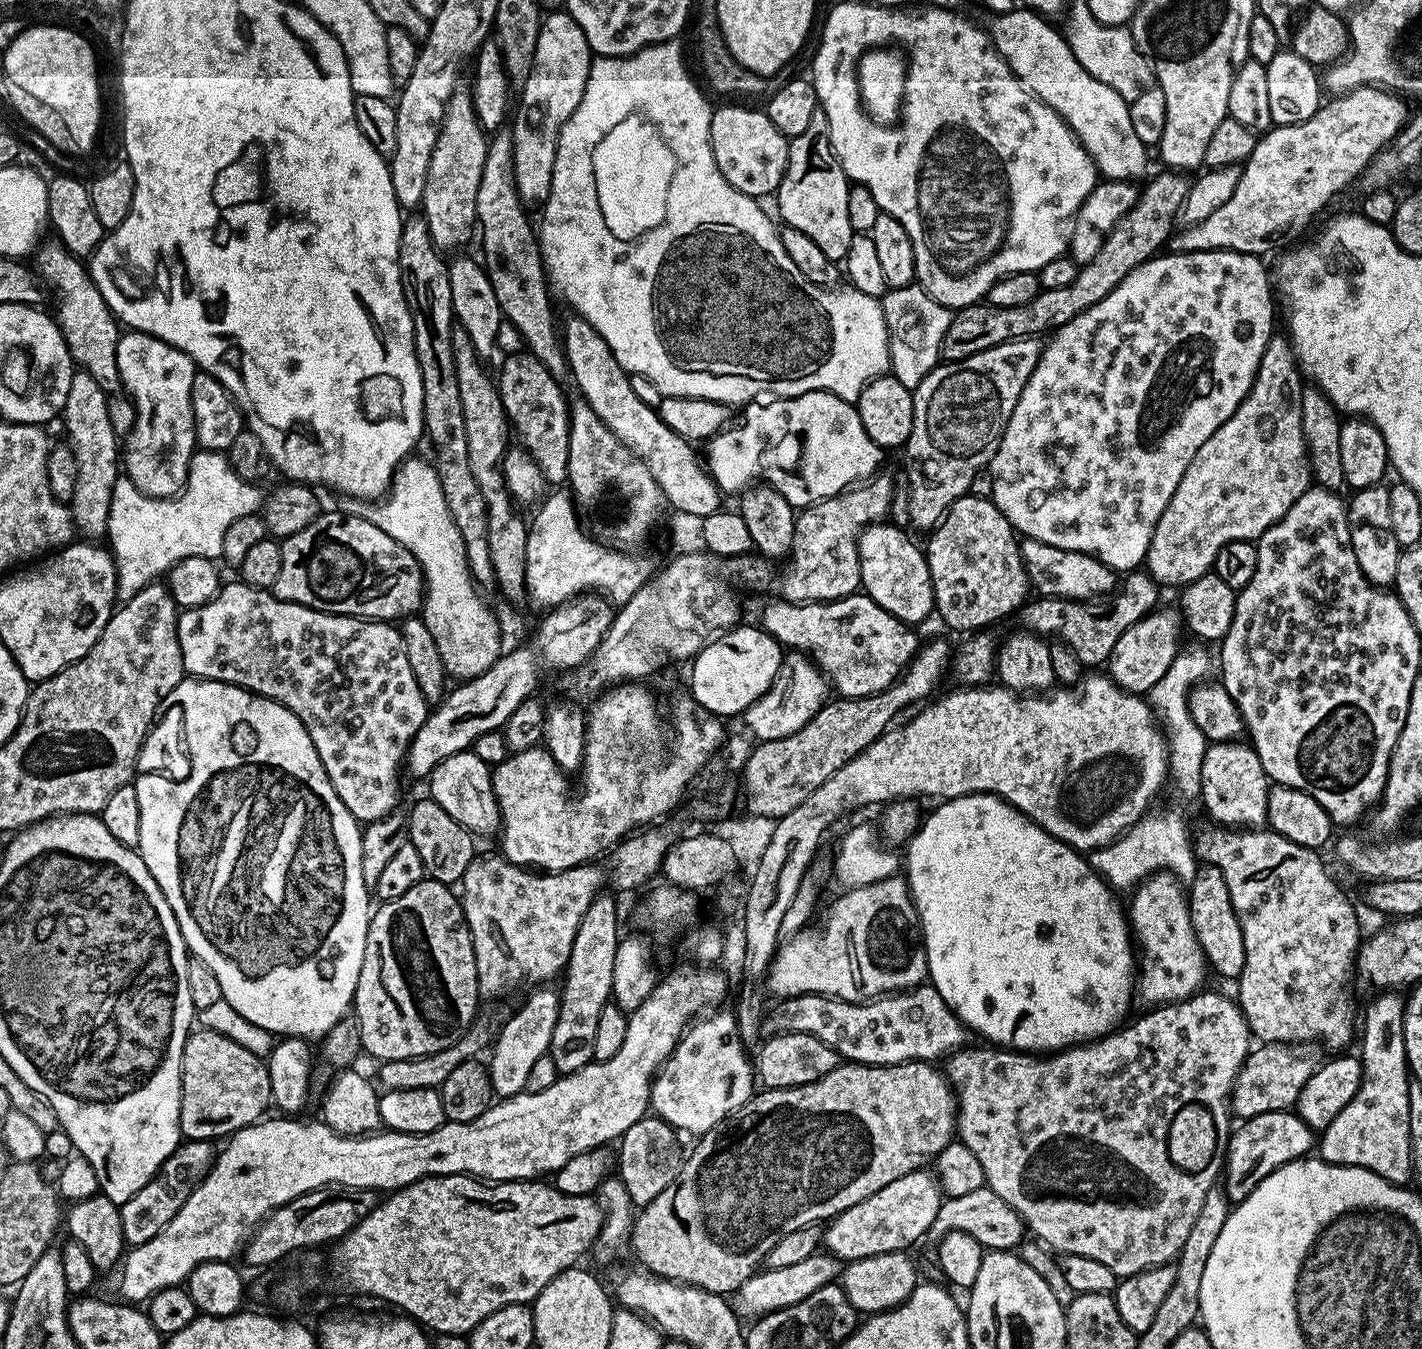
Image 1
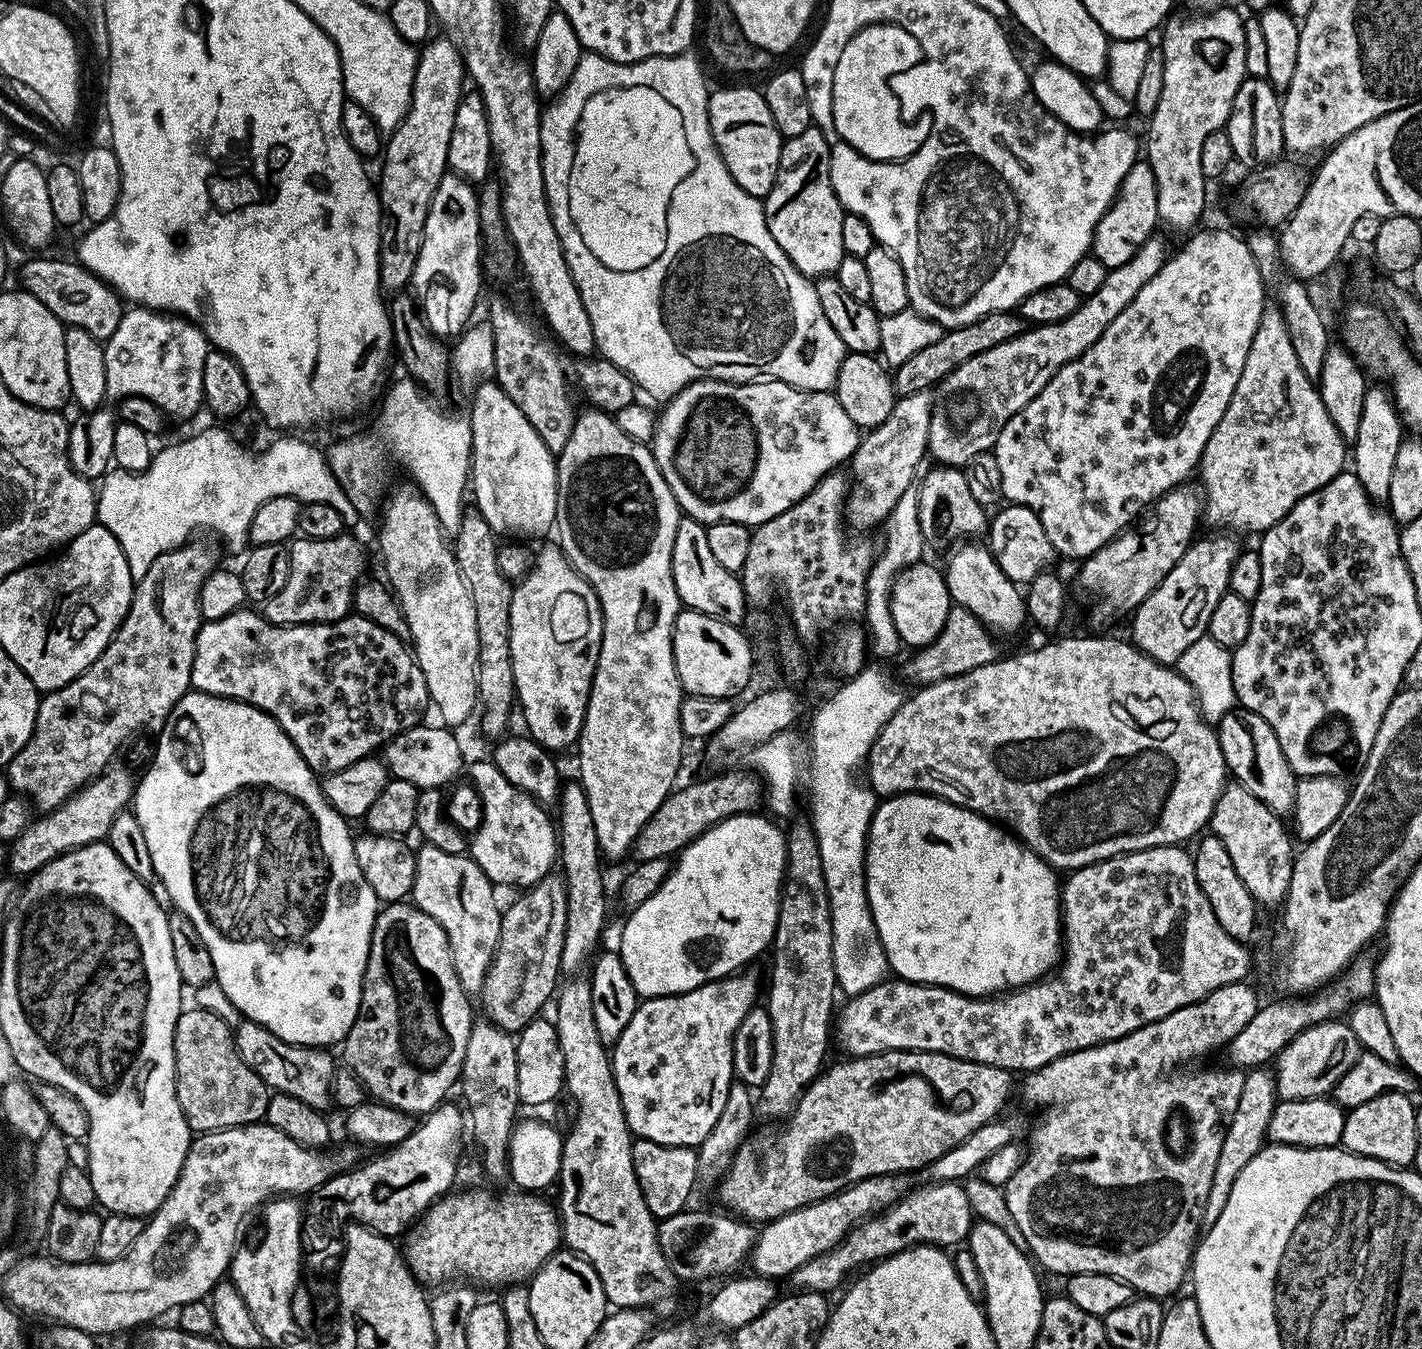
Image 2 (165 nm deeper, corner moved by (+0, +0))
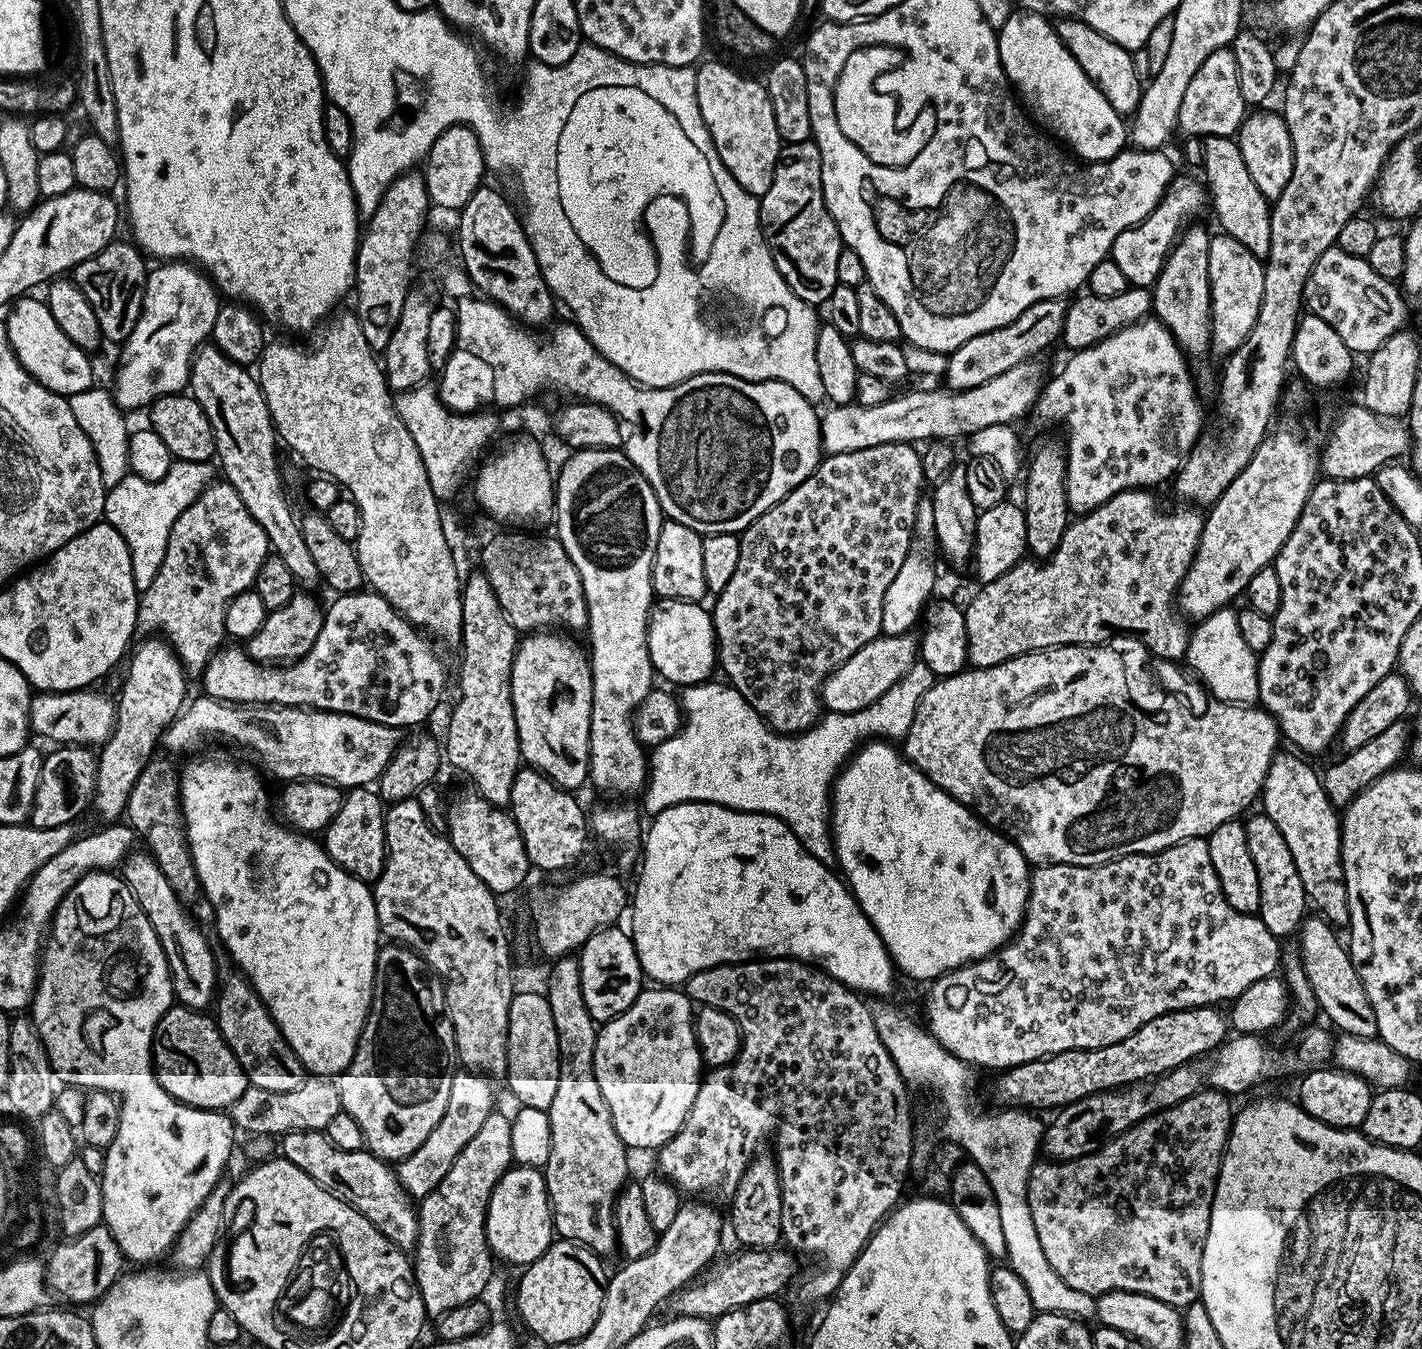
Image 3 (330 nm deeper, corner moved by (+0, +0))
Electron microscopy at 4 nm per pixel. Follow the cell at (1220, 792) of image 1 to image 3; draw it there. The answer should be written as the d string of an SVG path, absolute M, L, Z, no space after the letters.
M1263 814L1249 815L1243 821L1246 830L1246 846L1250 846L1250 858L1254 858L1254 870L1258 870L1258 886L1260 887L1260 921L1278 938L1285 938L1297 931L1306 919L1306 897L1302 878L1298 878L1298 866L1294 866L1294 857L1286 847L1286 838L1282 838L1282 830L1270 822Z

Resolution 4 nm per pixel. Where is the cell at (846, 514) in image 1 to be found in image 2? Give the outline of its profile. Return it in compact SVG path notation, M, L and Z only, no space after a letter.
M931 391L899 397L894 410L890 410L890 418L861 435L860 444L850 461L854 483L846 501L846 524L849 529L857 528L860 531L857 533L864 534L875 524L883 525L894 506L898 506L898 498L906 494L906 486L917 479L916 467L928 456L933 407Z

